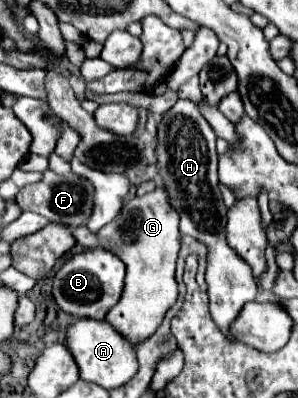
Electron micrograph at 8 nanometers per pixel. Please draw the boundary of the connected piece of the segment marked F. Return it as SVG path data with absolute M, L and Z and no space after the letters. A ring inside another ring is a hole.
M47 169L39 183L27 185L17 193L17 205L21 207L21 211L33 211L43 215L49 223L61 223L69 229L75 229L79 225L85 225L93 211L93 185L75 173L57 175Z

